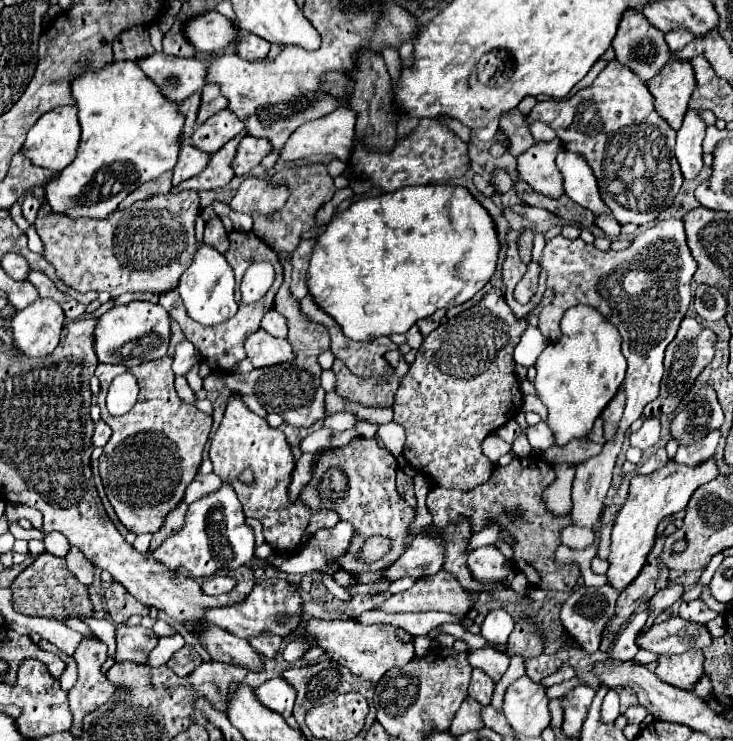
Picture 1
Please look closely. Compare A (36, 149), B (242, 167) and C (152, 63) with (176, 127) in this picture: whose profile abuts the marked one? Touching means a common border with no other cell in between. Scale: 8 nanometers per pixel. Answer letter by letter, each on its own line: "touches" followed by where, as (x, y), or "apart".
A: touches (79, 140)
B: apart
C: touches (156, 84)

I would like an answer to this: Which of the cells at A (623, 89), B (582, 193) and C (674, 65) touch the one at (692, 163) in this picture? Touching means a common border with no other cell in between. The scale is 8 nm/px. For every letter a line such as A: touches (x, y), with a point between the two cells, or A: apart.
A: touches (676, 157)
B: apart
C: touches (682, 119)

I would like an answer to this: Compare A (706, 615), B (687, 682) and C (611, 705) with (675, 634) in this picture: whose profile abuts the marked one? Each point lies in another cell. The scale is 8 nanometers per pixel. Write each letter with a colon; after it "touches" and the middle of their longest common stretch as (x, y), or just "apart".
A: touches (691, 620)
B: touches (679, 653)
C: apart

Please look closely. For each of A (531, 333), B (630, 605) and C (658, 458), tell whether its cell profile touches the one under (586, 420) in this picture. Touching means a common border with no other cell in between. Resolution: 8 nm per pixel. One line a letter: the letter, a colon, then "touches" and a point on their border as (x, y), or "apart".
A: touches (540, 353)
B: apart
C: apart

